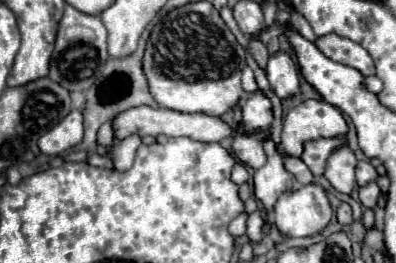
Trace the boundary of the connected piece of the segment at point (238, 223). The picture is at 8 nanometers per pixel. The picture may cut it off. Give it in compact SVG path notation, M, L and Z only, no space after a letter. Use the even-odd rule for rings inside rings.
M246 212L240 214L238 218L234 218L234 220L230 222L230 234L242 236L242 234L246 232L246 220L248 220L248 214L246 214Z

